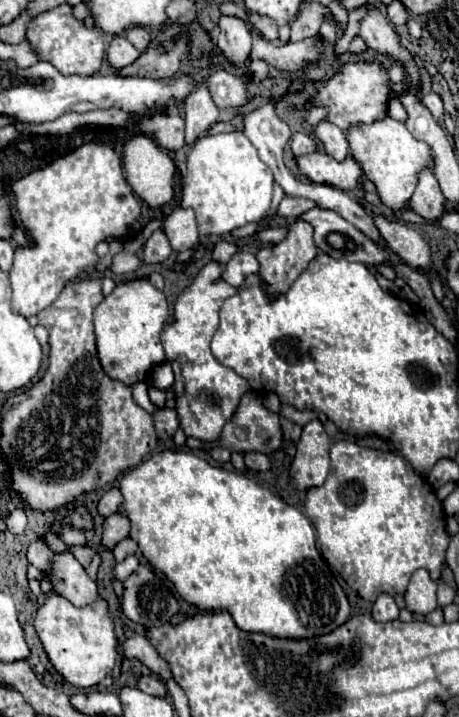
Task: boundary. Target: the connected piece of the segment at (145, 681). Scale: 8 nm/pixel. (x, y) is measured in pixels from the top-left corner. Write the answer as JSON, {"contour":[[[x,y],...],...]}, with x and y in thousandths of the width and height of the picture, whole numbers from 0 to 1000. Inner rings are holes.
{"contour":[[[327,940],[327,943],[309,943],[301,948],[301,960],[318,968],[331,968],[331,971],[344,971],[344,974],[362,974],[362,951],[349,948],[349,943],[340,940]]]}

